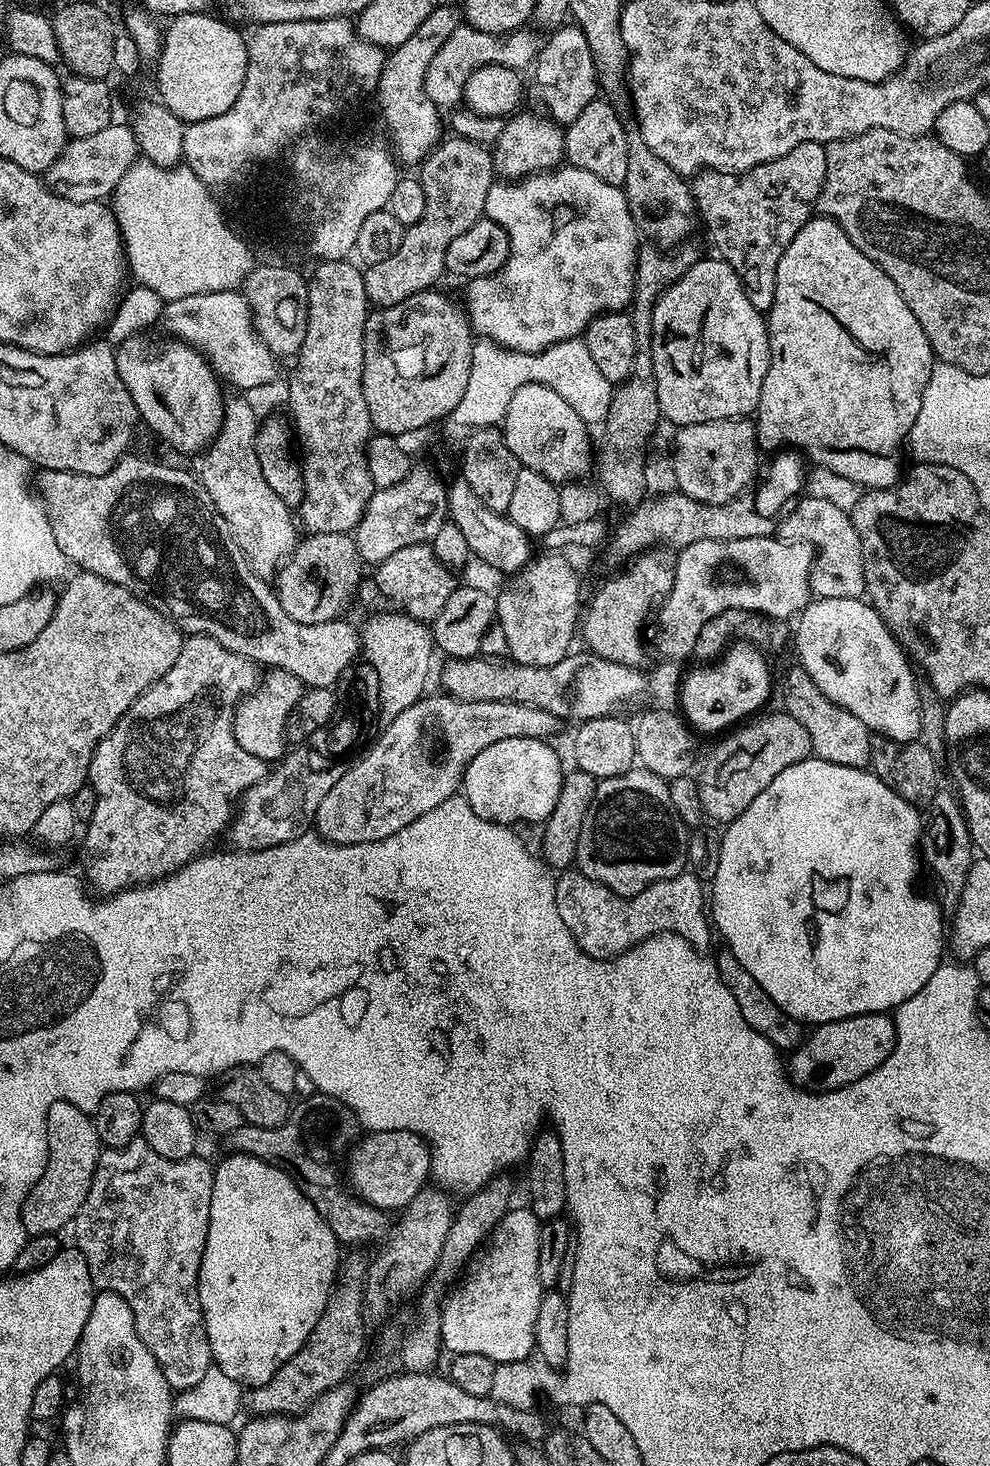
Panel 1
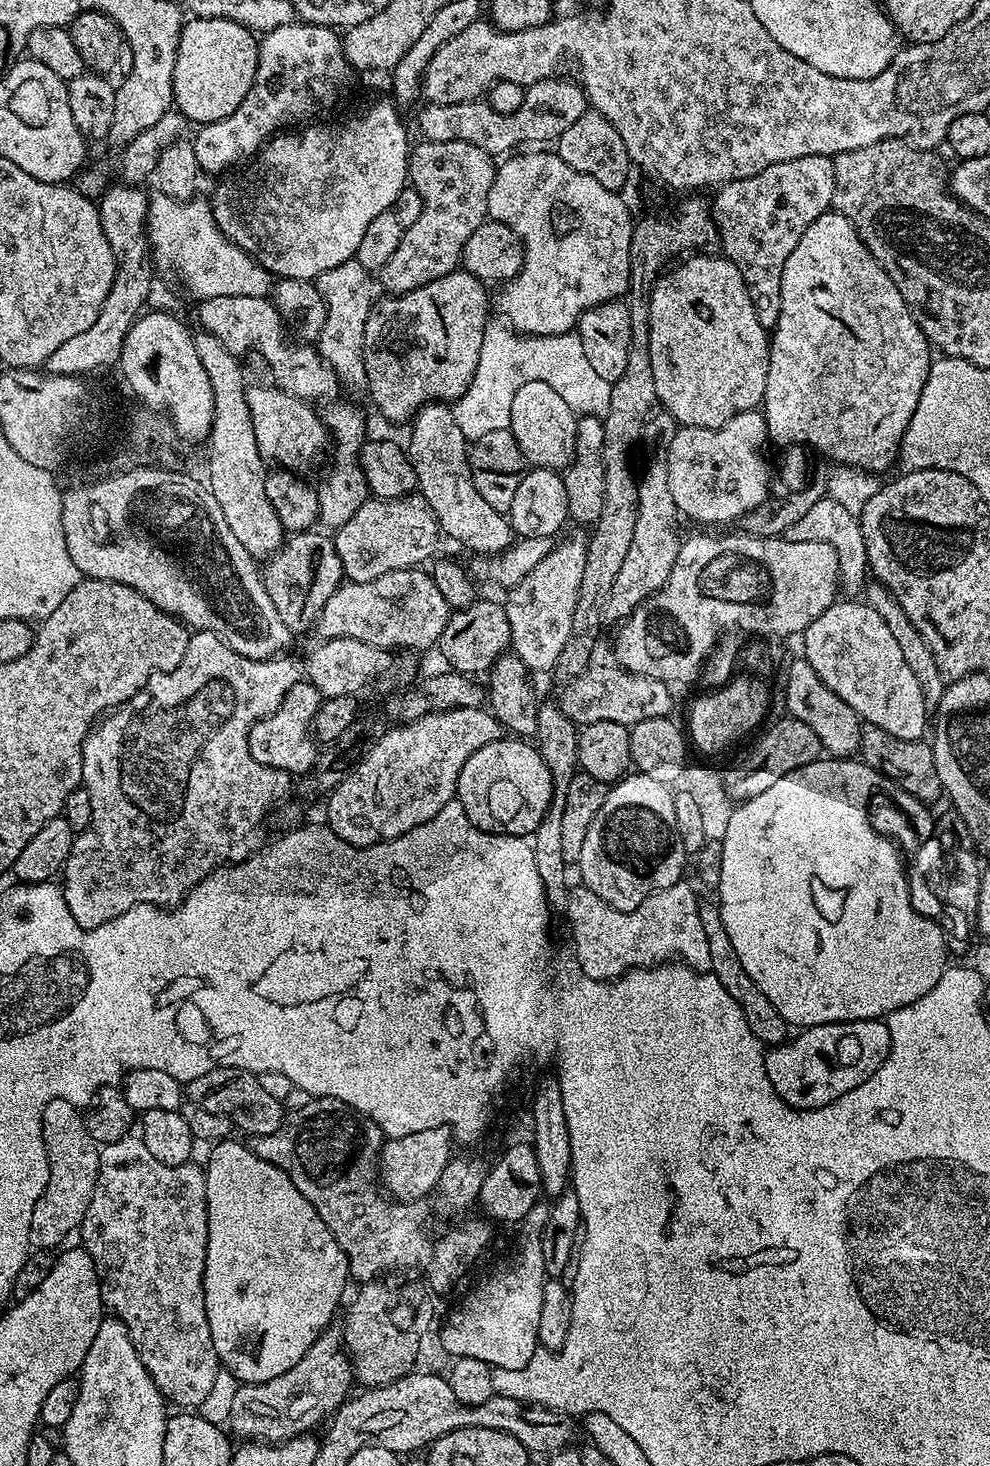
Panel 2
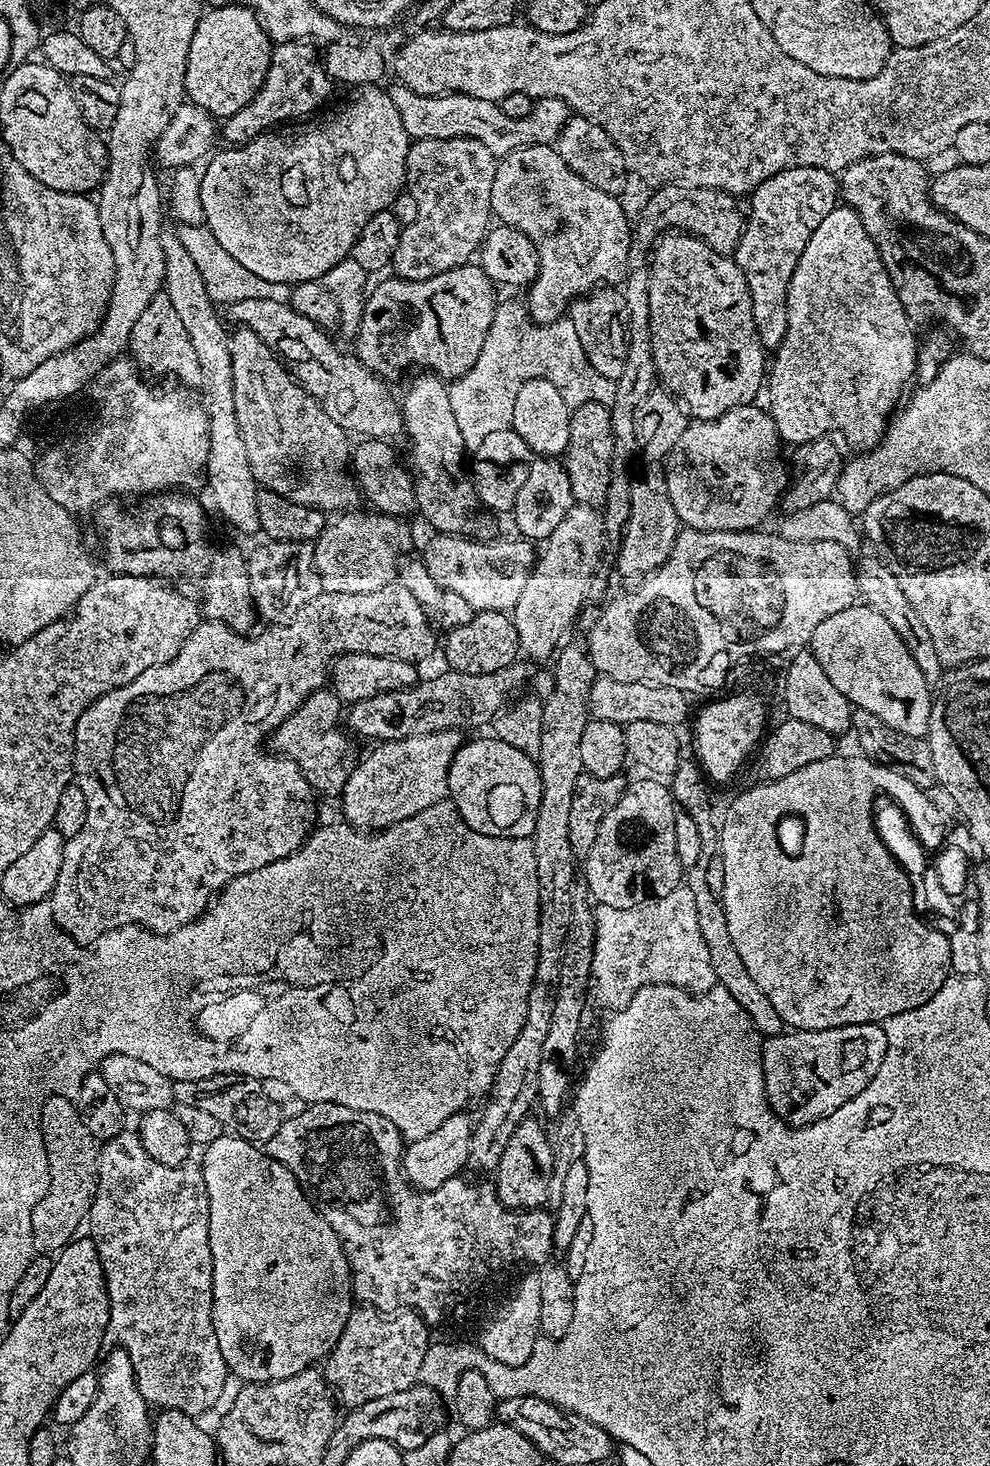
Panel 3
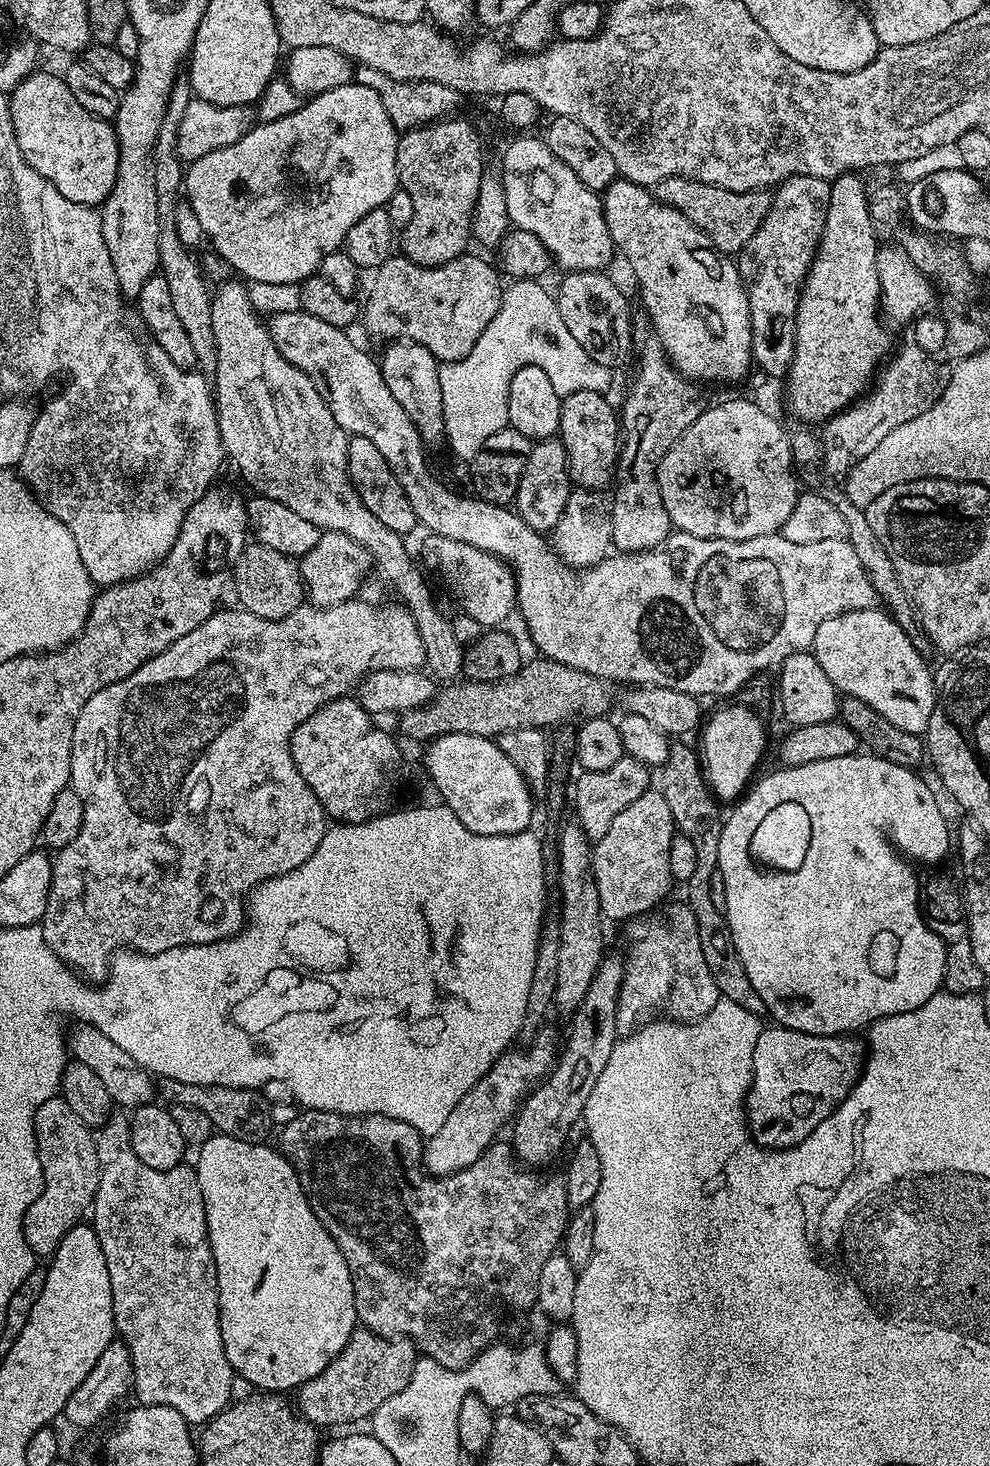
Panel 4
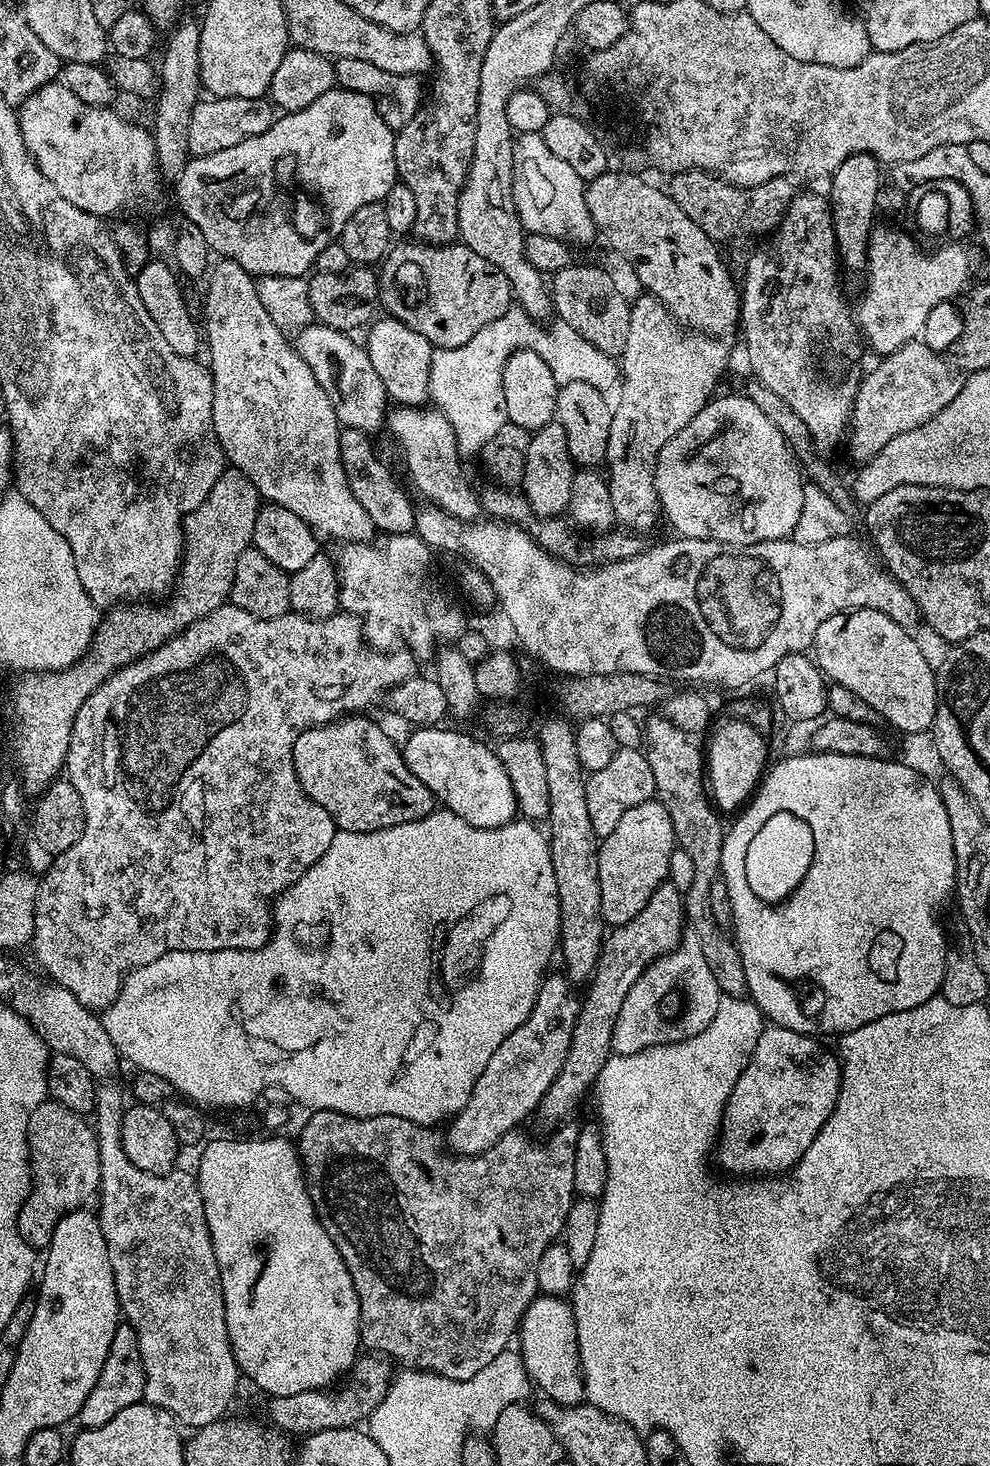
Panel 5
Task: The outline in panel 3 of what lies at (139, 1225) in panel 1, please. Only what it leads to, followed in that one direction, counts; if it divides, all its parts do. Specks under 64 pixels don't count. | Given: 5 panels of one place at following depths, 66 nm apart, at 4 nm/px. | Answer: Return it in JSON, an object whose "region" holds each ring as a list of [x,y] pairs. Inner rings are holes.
{"region":[[[125,1130],[114,1138],[103,1141],[99,1145],[100,1165],[96,1175],[96,1193],[88,1211],[86,1221],[87,1235],[98,1250],[100,1265],[104,1271],[104,1285],[108,1291],[108,1327],[111,1335],[116,1335],[115,1343],[126,1350],[130,1358],[130,1366],[136,1375],[136,1385],[145,1401],[159,1409],[181,1410],[188,1416],[201,1417],[206,1410],[211,1411],[222,1392],[223,1380],[229,1370],[222,1358],[222,1350],[218,1350],[218,1338],[214,1334],[212,1321],[212,1259],[210,1258],[210,1218],[208,1217],[208,1199],[206,1198],[206,1182],[204,1170],[199,1163],[185,1162],[178,1166],[162,1166],[162,1162],[154,1162],[150,1154],[142,1146],[139,1135],[135,1131]]]}

